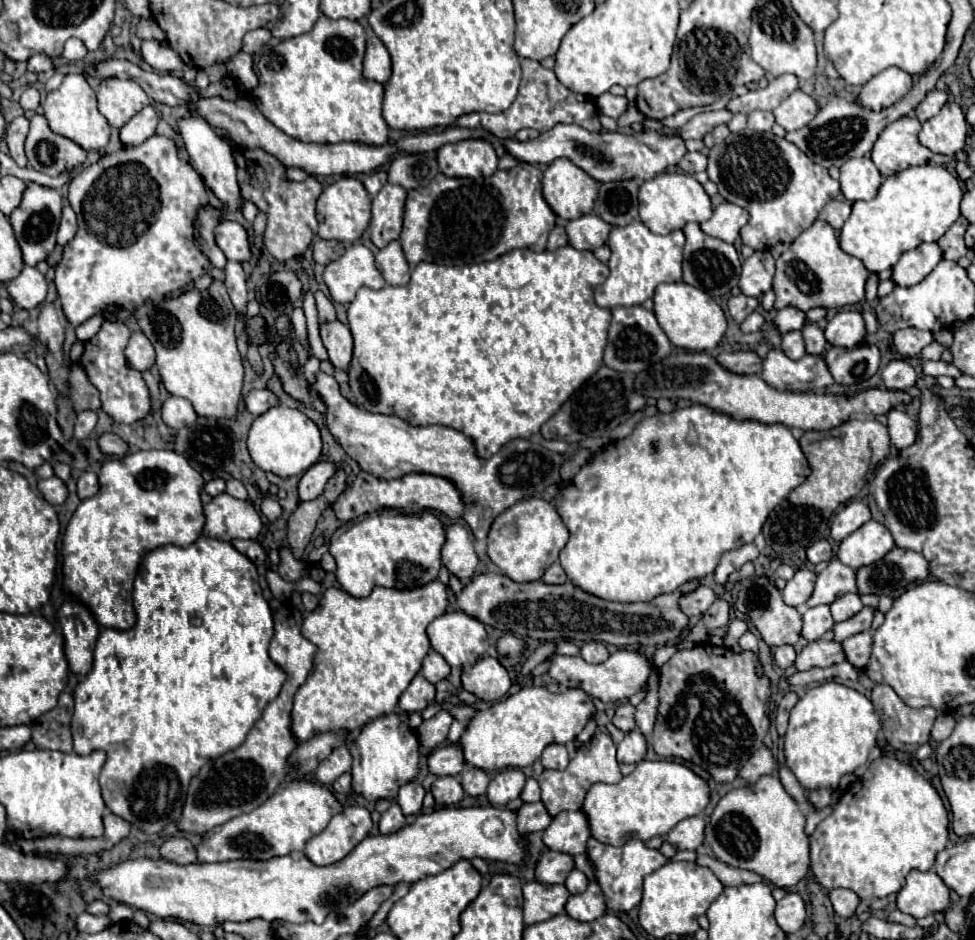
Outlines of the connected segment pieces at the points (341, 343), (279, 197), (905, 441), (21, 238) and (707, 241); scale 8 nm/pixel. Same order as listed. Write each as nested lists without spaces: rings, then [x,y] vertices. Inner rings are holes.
[[[335,320],[331,324],[321,326],[321,338],[333,366],[347,372],[351,356],[353,356],[353,338],[351,338],[349,328],[341,324],[339,320]]]
[[[235,148],[235,162],[237,162],[237,178],[241,186],[241,194],[251,200],[259,210],[267,214],[267,230],[265,230],[265,246],[267,250],[279,260],[289,260],[301,256],[317,228],[315,218],[315,200],[321,194],[321,184],[311,176],[305,182],[289,182],[285,180],[285,166],[261,152],[261,150],[237,150]]]
[[[891,410],[887,418],[889,418],[889,436],[891,436],[893,446],[899,450],[911,446],[917,438],[917,422],[911,420],[901,410]]]
[[[27,184],[27,190],[23,194],[21,204],[9,216],[11,226],[15,230],[15,236],[17,236],[17,242],[21,246],[25,264],[37,266],[37,262],[47,260],[47,256],[53,252],[55,234],[57,234],[59,220],[61,220],[61,208],[63,208],[63,202],[61,202],[59,190],[45,188],[45,186],[39,186],[39,184]]]
[[[689,222],[683,228],[685,232],[685,250],[683,250],[683,280],[691,286],[705,290],[713,298],[731,296],[737,290],[739,276],[741,276],[741,258],[733,244],[727,244],[719,238],[707,236],[697,222]]]

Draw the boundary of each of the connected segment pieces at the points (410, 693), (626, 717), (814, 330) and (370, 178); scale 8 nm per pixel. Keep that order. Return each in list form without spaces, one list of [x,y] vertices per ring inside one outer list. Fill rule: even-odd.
[[[419,672],[413,680],[411,680],[411,684],[409,684],[409,688],[401,694],[401,698],[399,698],[399,708],[401,710],[405,710],[405,712],[421,712],[421,710],[425,710],[429,704],[433,704],[435,702],[435,686],[429,682],[429,680],[425,680],[425,676]]]
[[[629,702],[617,706],[615,716],[613,716],[613,724],[615,724],[619,730],[623,730],[623,732],[635,730],[635,728],[637,728],[637,724],[635,724],[635,708],[633,708]]]
[[[807,322],[807,324],[801,328],[801,332],[803,332],[805,346],[807,346],[807,354],[815,354],[815,356],[823,354],[825,344],[827,344],[827,340],[825,340],[825,336],[823,336],[823,330],[821,330],[817,324]]]
[[[383,168],[373,170],[373,172],[369,172],[369,174],[365,176],[363,184],[365,184],[367,192],[369,192],[371,196],[375,196],[375,194],[381,190],[381,186],[385,186],[385,184],[387,184],[387,172],[385,172]]]

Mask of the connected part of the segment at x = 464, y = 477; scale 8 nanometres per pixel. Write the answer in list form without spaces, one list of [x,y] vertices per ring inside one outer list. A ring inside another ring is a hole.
[[[317,374],[315,390],[327,404],[327,424],[331,434],[361,466],[361,470],[383,480],[401,478],[411,472],[425,472],[455,482],[465,500],[463,518],[471,526],[477,540],[487,538],[489,528],[501,510],[507,510],[515,502],[537,496],[549,486],[557,486],[561,482],[561,466],[567,456],[551,452],[533,440],[511,440],[497,454],[493,454],[493,458],[481,458],[473,446],[473,438],[459,430],[445,426],[417,428],[397,416],[371,414],[363,408],[355,408],[341,396],[339,384],[329,374]]]

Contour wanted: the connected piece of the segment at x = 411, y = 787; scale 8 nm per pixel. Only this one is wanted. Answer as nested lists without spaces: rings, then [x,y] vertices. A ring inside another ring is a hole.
[[[409,782],[405,786],[401,786],[399,796],[397,796],[397,804],[401,806],[403,814],[419,814],[421,806],[423,806],[423,796],[425,796],[425,788],[419,782]]]

